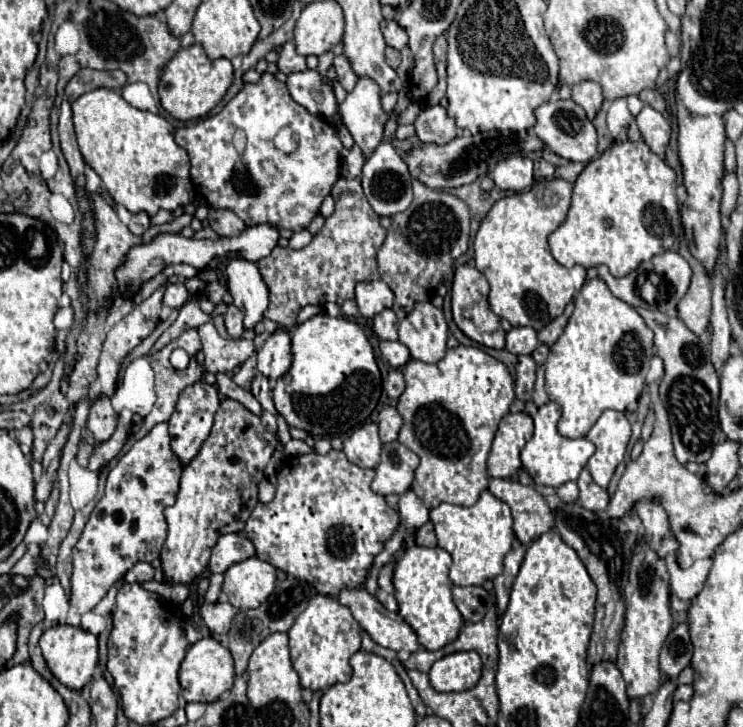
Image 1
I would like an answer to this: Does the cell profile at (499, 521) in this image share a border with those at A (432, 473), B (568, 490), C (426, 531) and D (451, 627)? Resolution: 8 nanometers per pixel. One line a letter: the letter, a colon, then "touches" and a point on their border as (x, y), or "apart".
A: touches (459, 504)
B: apart
C: touches (434, 531)
D: touches (451, 562)

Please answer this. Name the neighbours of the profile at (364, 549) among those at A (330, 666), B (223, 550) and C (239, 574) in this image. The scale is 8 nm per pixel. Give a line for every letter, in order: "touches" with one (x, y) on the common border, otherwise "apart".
A: touches (325, 595)
B: touches (251, 542)
C: touches (266, 561)

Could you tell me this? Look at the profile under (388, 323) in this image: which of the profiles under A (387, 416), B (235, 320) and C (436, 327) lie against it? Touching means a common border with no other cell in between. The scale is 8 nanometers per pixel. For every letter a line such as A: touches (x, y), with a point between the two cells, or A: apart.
A: apart
B: apart
C: touches (397, 331)

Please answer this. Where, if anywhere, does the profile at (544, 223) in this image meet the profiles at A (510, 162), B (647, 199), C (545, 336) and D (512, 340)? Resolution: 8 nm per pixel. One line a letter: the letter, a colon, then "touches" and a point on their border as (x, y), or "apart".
A: touches (524, 189)
B: touches (555, 229)
C: touches (555, 317)
D: touches (526, 325)

